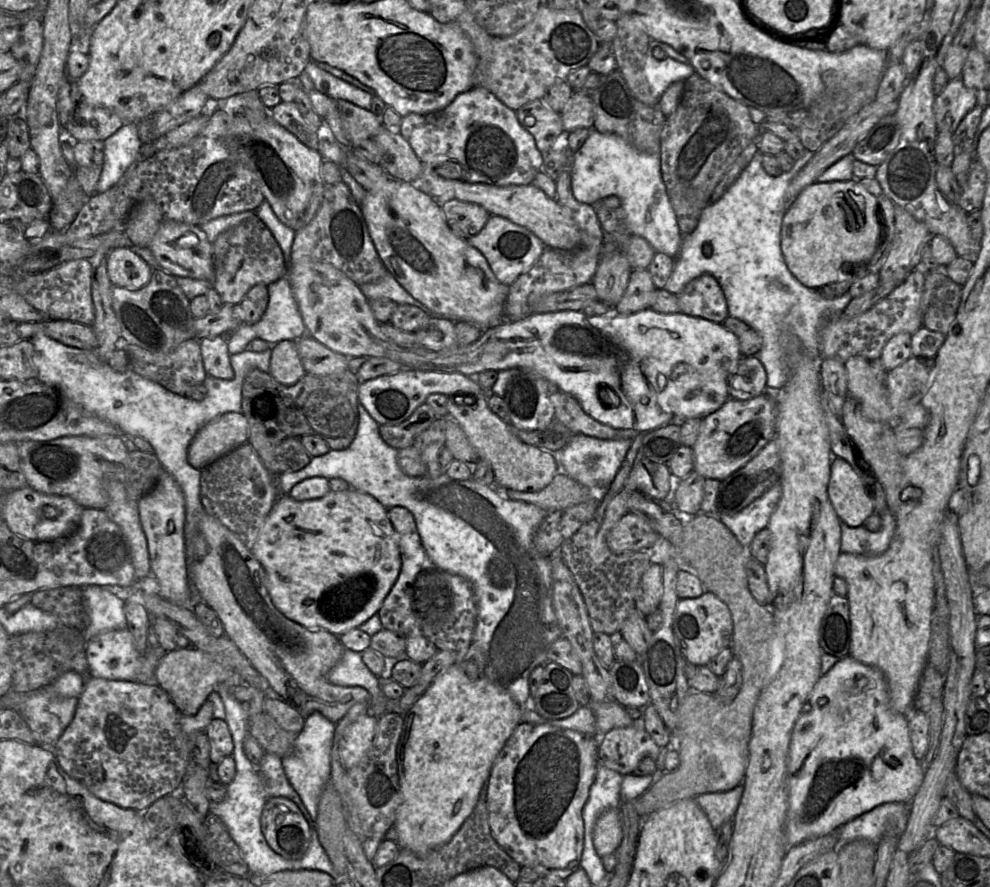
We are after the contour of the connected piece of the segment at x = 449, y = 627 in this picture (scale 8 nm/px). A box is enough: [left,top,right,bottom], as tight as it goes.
[377,506,477,660]

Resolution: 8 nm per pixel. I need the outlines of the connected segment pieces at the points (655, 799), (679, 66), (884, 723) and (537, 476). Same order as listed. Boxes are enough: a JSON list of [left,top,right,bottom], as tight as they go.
[[635,513,785,819],[644,40,695,102],[784,655,925,846],[447,394,560,492]]

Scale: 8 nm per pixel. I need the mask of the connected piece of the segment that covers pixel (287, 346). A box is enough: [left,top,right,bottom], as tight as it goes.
[269,340,306,386]

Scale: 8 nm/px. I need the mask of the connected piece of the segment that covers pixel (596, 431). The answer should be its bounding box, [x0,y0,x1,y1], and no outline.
[553,390,634,440]

